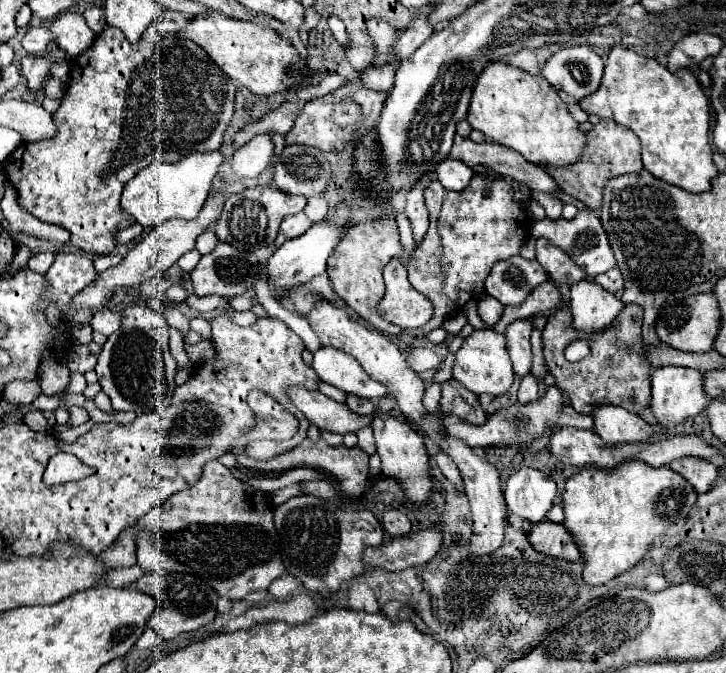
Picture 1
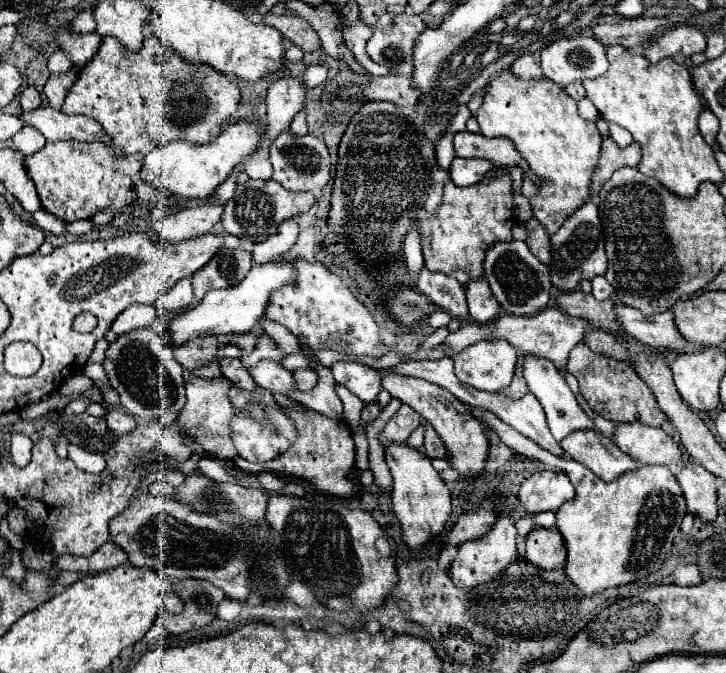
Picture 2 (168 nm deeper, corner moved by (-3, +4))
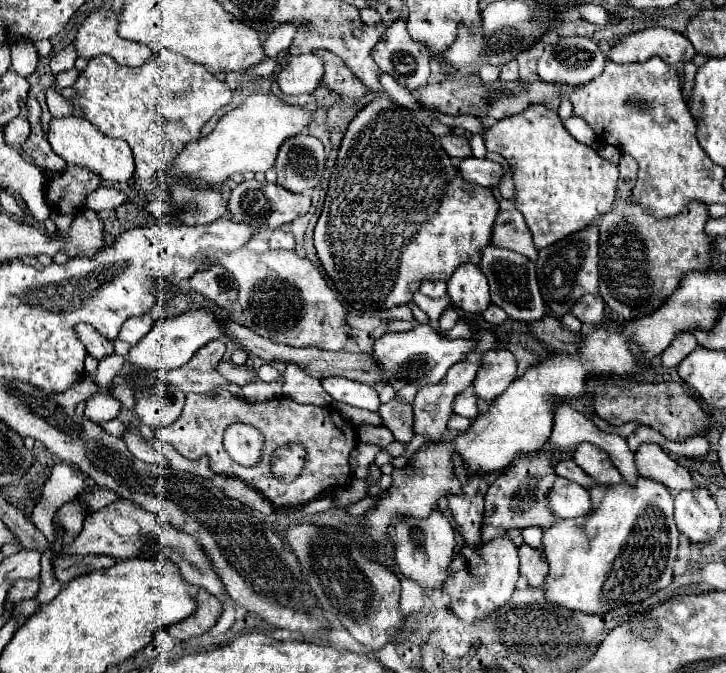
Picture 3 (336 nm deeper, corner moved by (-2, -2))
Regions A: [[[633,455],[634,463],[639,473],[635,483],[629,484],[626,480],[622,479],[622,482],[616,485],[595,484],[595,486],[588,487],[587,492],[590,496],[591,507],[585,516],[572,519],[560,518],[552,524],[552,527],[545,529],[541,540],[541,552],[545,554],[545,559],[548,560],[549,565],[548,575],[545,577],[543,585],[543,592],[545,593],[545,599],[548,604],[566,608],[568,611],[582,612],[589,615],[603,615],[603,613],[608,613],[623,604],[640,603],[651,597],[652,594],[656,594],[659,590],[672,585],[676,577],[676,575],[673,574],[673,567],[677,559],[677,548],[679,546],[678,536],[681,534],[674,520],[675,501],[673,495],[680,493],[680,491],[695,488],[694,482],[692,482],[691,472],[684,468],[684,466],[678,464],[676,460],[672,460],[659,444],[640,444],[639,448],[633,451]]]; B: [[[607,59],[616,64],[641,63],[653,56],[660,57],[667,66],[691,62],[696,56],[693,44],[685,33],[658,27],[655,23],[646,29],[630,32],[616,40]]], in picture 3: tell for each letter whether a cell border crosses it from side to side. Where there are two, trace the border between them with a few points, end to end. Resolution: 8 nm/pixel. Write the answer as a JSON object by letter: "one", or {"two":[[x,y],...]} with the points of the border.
{"A":{"two":[[639,476],[644,475],[655,479],[663,483],[674,493]]},"B":"one"}

